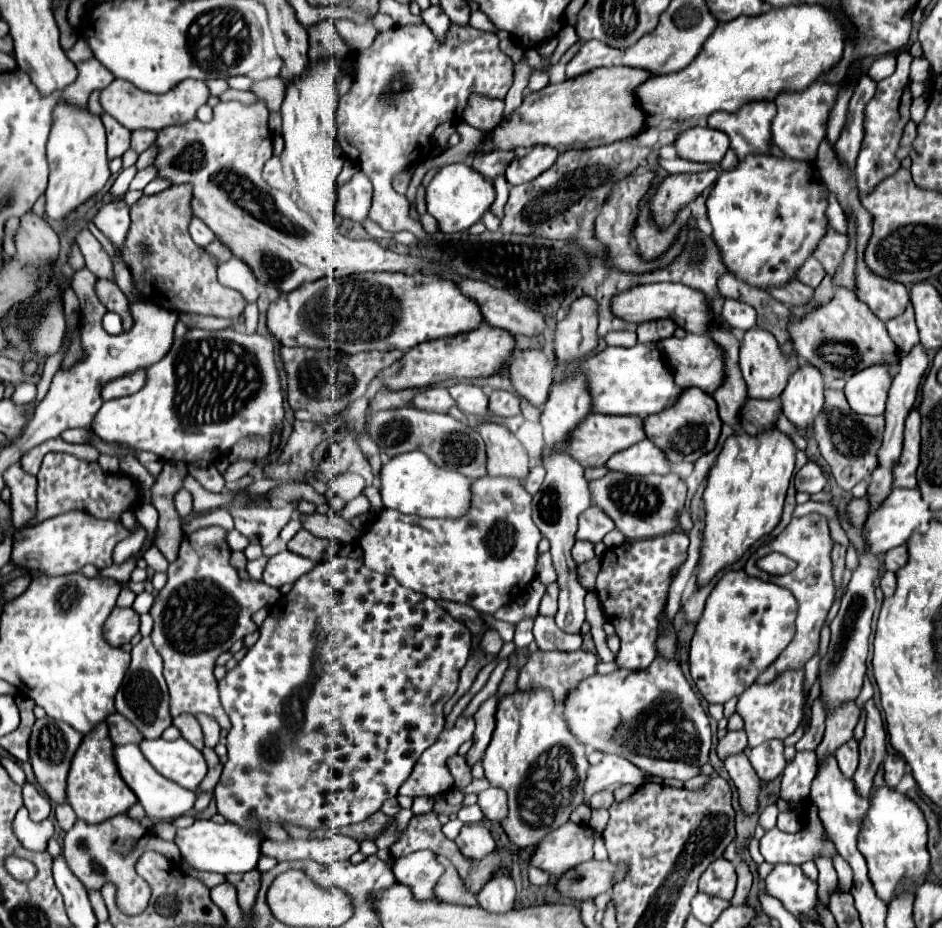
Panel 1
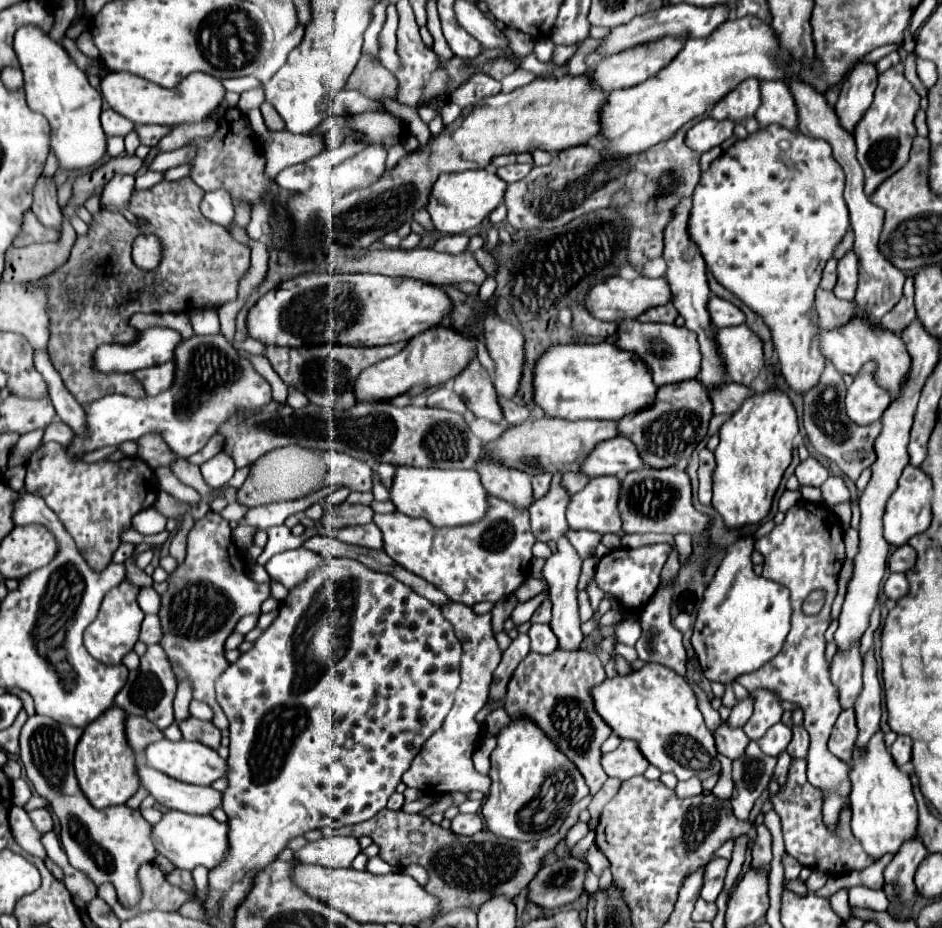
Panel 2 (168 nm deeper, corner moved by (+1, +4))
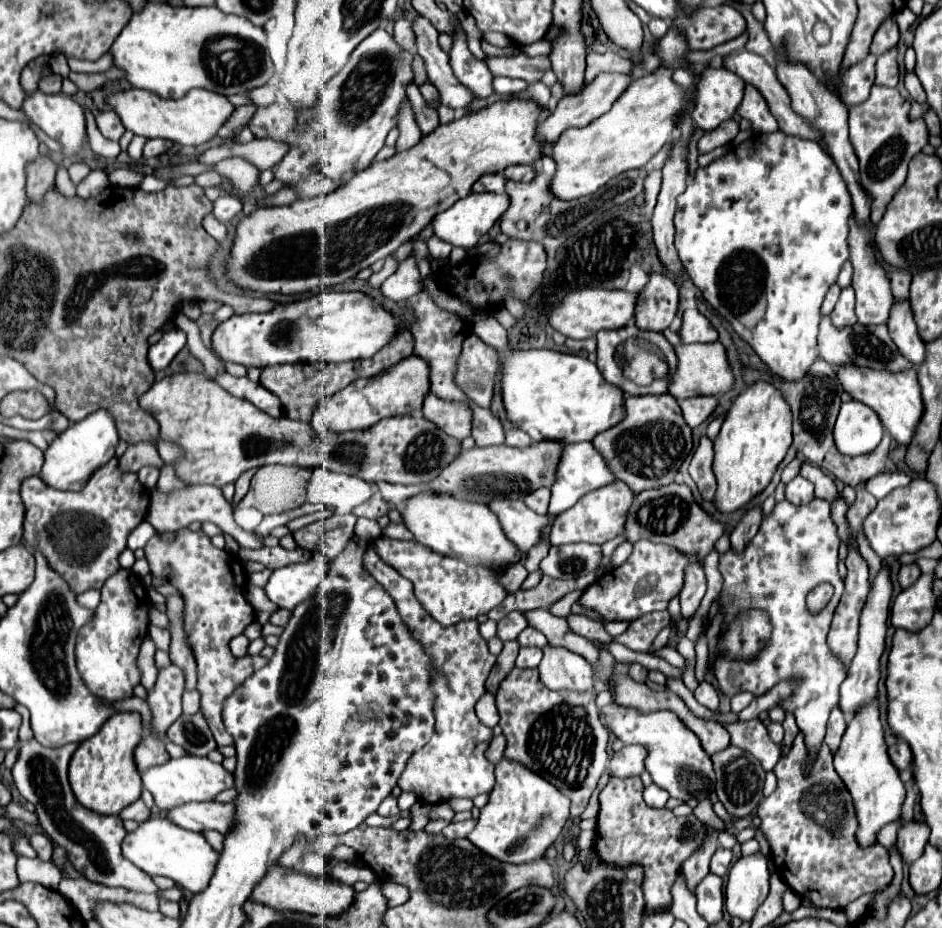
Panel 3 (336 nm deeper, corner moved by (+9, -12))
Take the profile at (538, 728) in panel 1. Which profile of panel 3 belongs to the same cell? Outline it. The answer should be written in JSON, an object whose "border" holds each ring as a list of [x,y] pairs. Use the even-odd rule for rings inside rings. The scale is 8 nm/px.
{"border":[[[503,758],[499,764],[495,764],[495,788],[489,794],[489,802],[481,808],[477,826],[467,838],[479,850],[501,862],[531,862],[557,840],[565,822],[569,820],[569,806],[571,800],[567,800],[559,788],[547,784],[543,776],[531,772],[531,768],[523,768],[523,764]]]}

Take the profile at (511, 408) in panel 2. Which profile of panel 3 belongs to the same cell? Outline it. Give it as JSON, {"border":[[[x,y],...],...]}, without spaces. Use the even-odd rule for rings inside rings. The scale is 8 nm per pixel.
{"border":[[[511,428],[505,432],[505,444],[507,446],[529,446],[531,436],[527,436],[527,432],[523,432],[519,428]]]}

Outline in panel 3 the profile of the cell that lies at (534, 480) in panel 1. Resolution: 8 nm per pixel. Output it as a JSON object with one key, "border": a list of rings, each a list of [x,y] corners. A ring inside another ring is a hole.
{"border":[[[539,488],[539,490],[531,492],[531,494],[527,494],[527,496],[525,496],[525,504],[527,504],[533,512],[545,516],[545,514],[547,514],[547,506],[549,506],[549,488]]]}

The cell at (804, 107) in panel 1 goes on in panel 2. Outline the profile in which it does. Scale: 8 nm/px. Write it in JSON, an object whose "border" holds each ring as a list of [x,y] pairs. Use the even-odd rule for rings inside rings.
{"border":[[[783,80],[773,82],[761,82],[761,106],[755,112],[757,122],[761,128],[767,128],[769,124],[781,124],[785,128],[797,130],[797,108],[795,100]]]}

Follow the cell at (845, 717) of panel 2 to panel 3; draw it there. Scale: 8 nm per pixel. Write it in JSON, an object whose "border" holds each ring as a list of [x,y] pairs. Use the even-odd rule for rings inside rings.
{"border":[[[833,708],[831,716],[829,716],[829,724],[827,724],[827,736],[825,736],[825,744],[831,748],[831,754],[839,748],[845,728],[847,728],[847,720],[845,720],[843,712],[839,708]]]}

